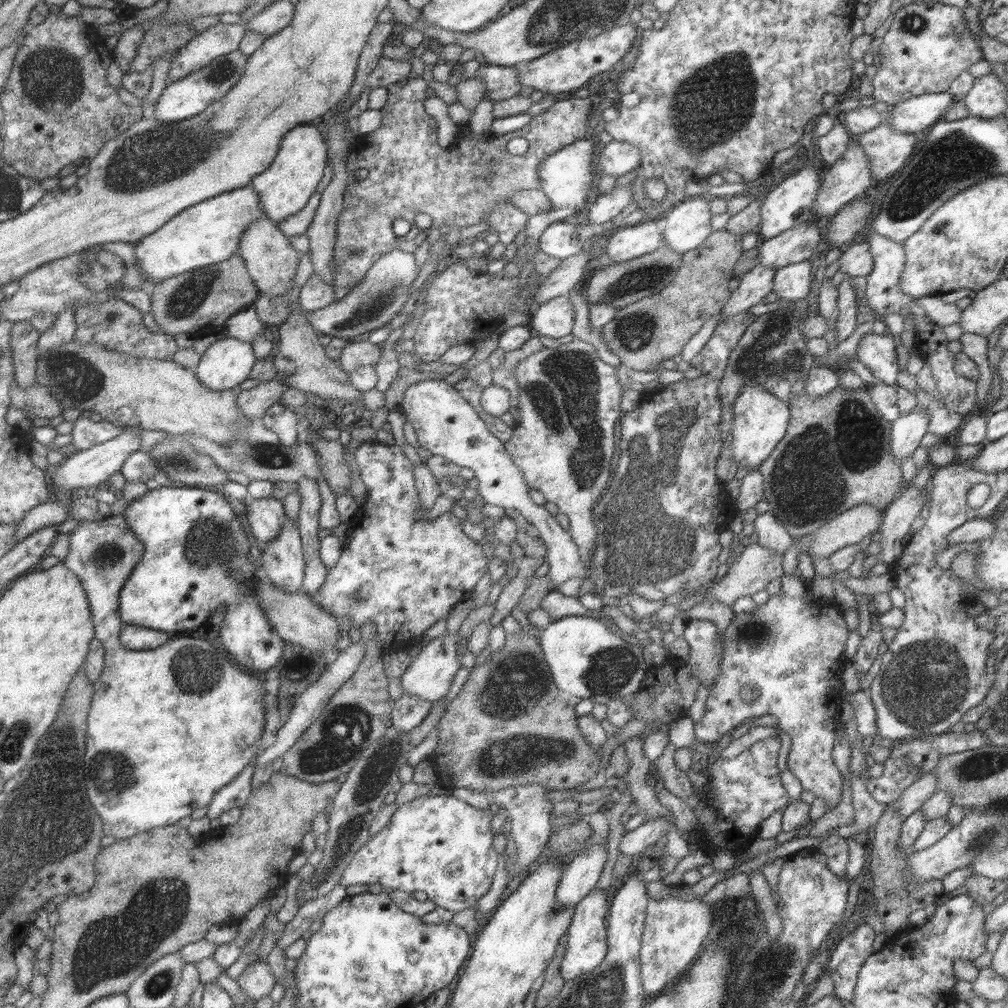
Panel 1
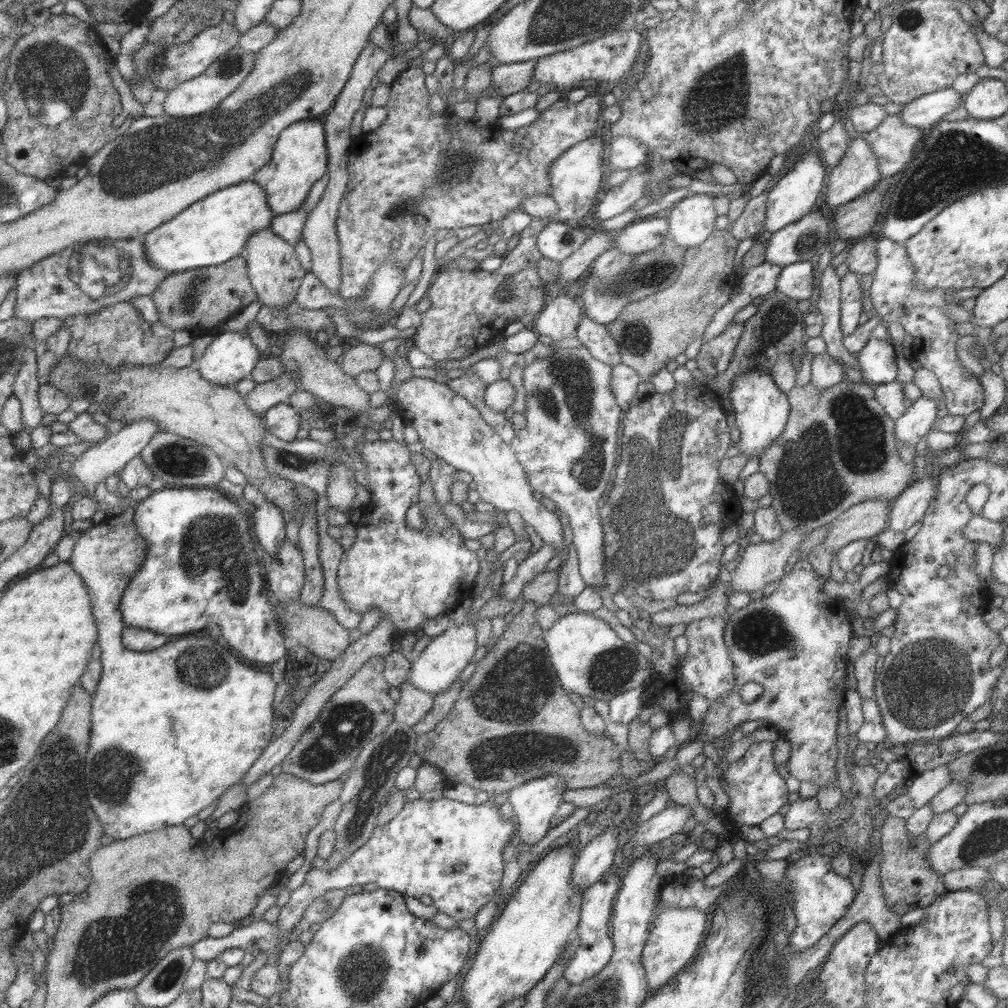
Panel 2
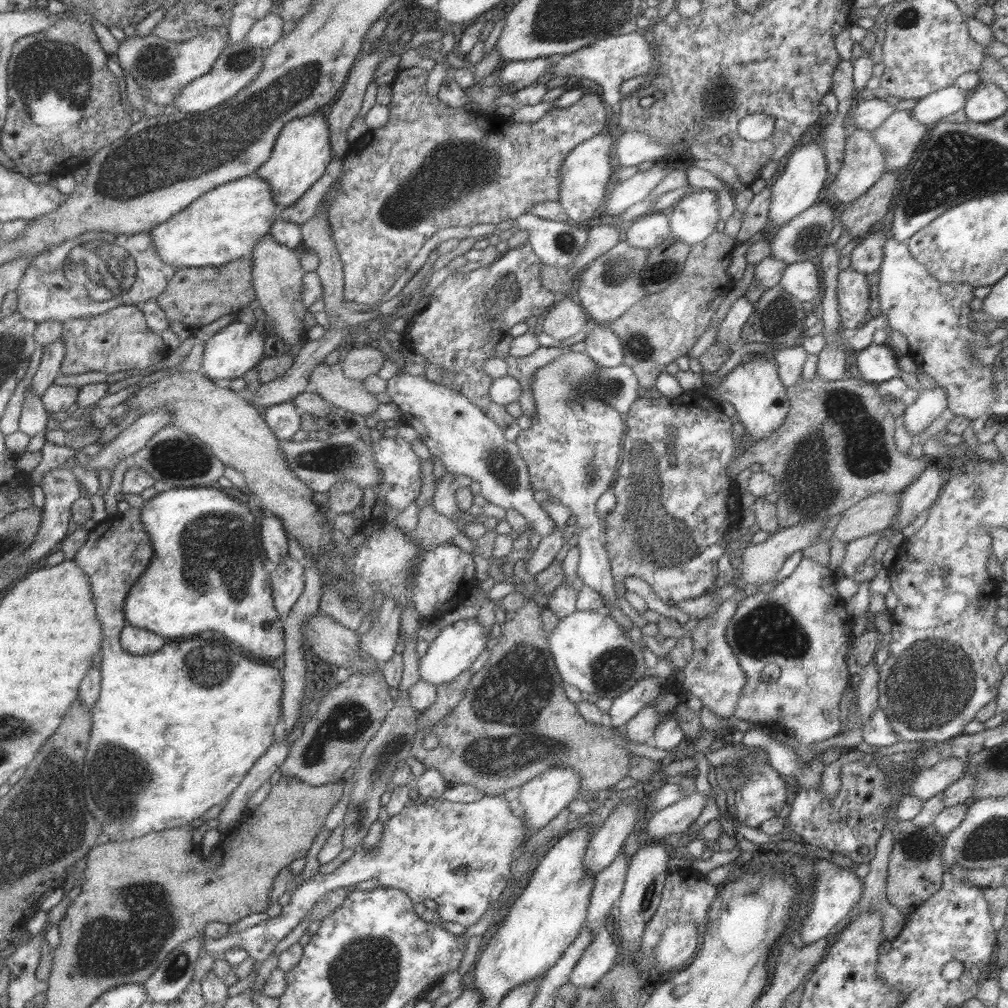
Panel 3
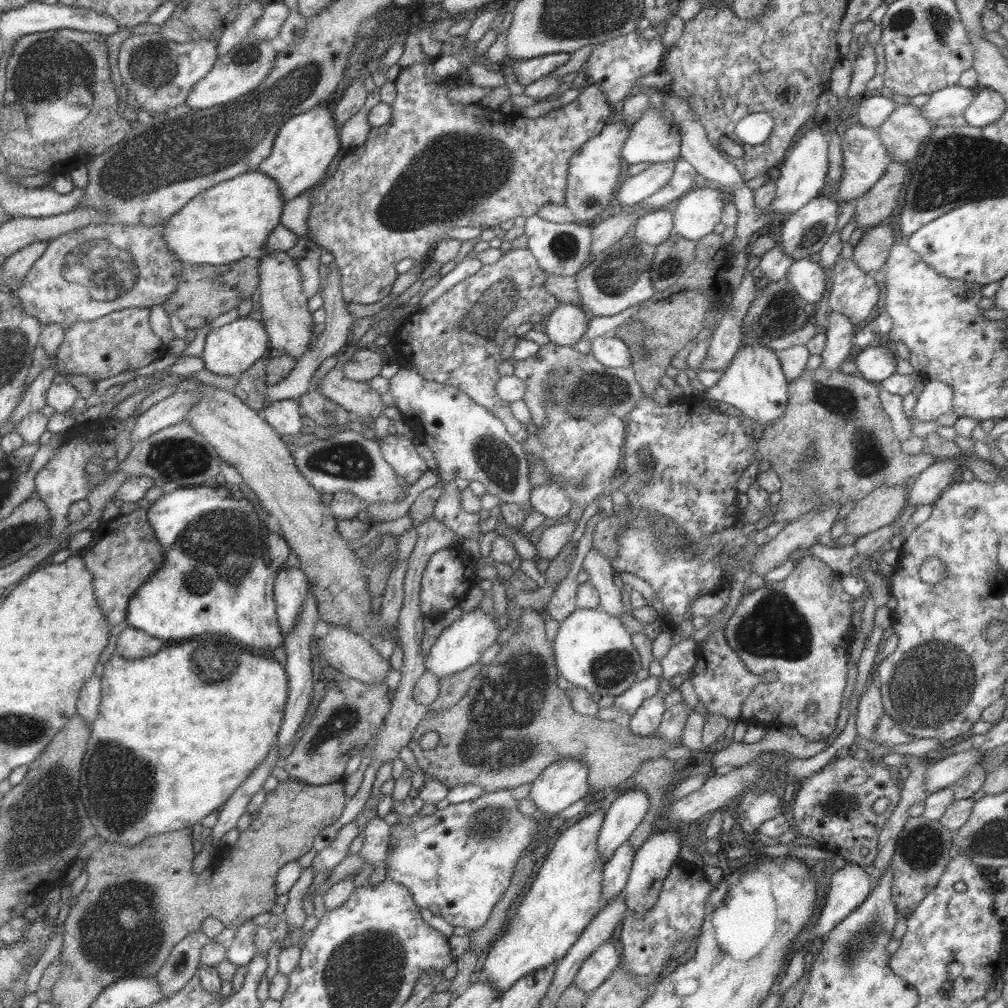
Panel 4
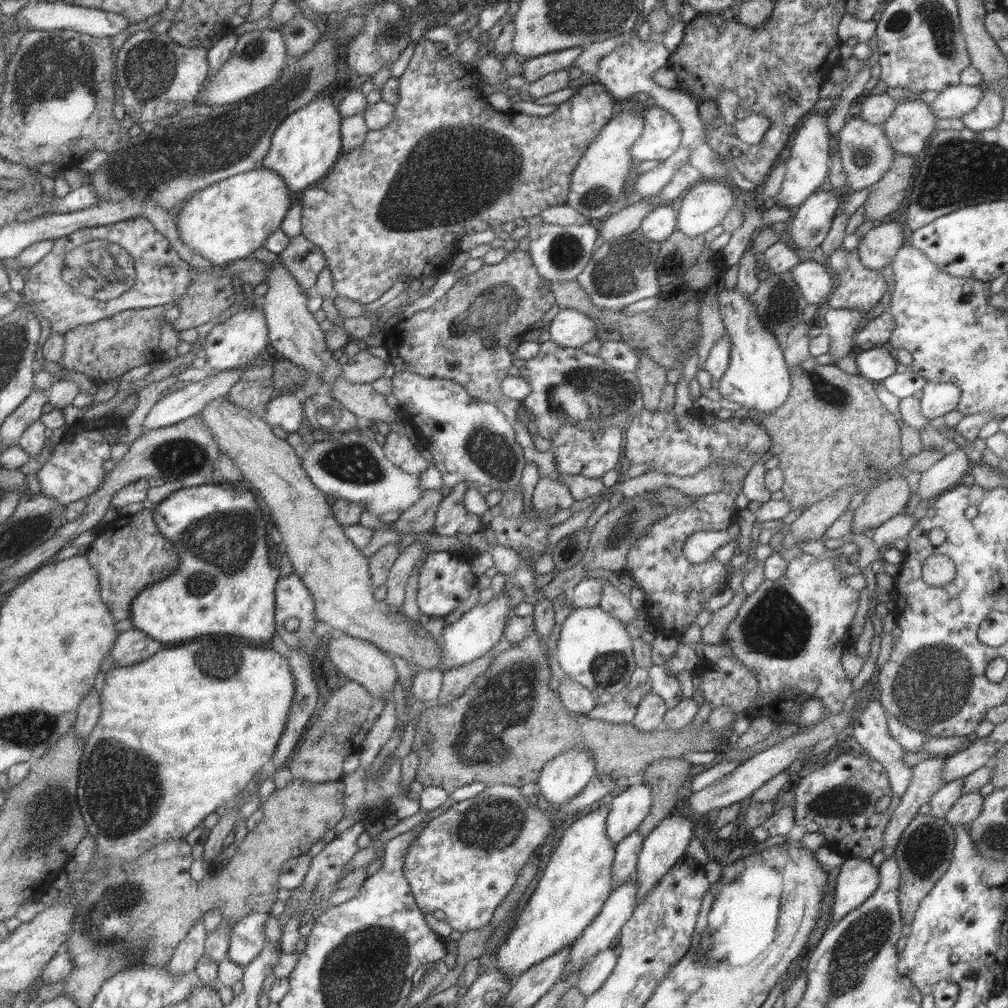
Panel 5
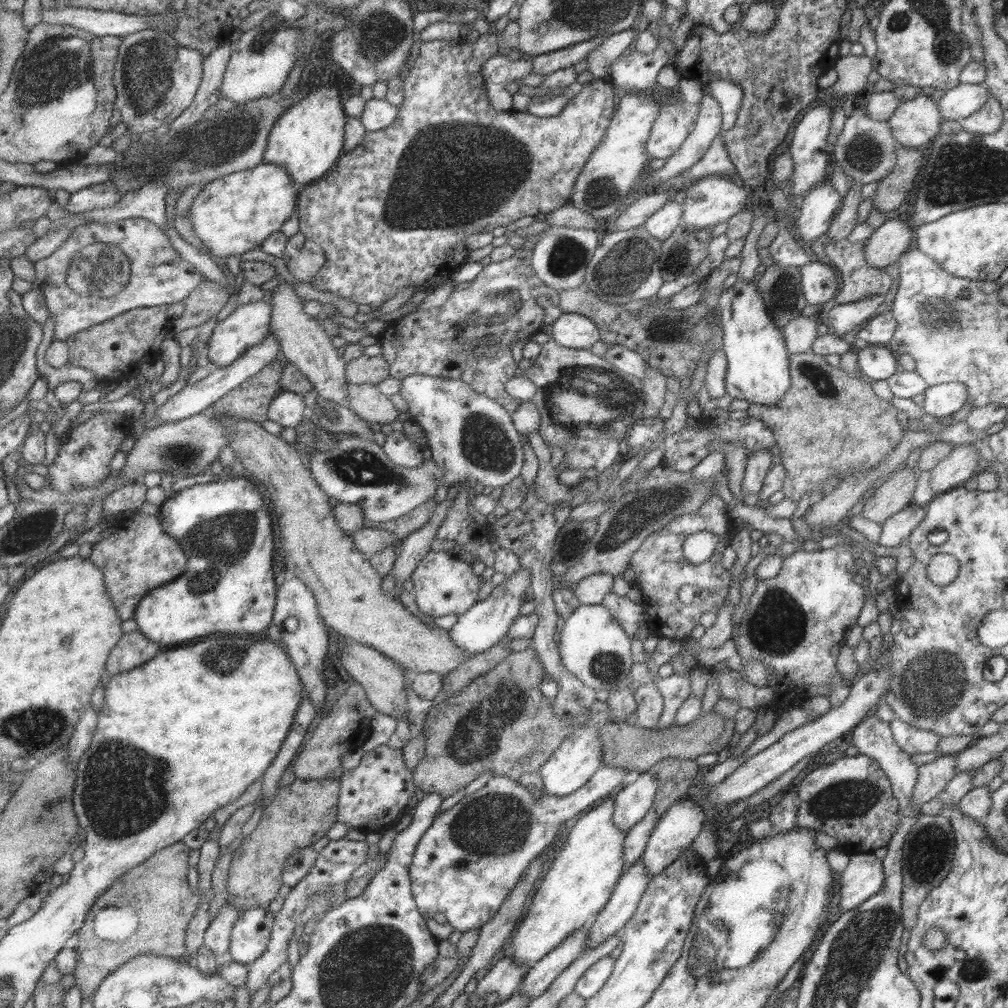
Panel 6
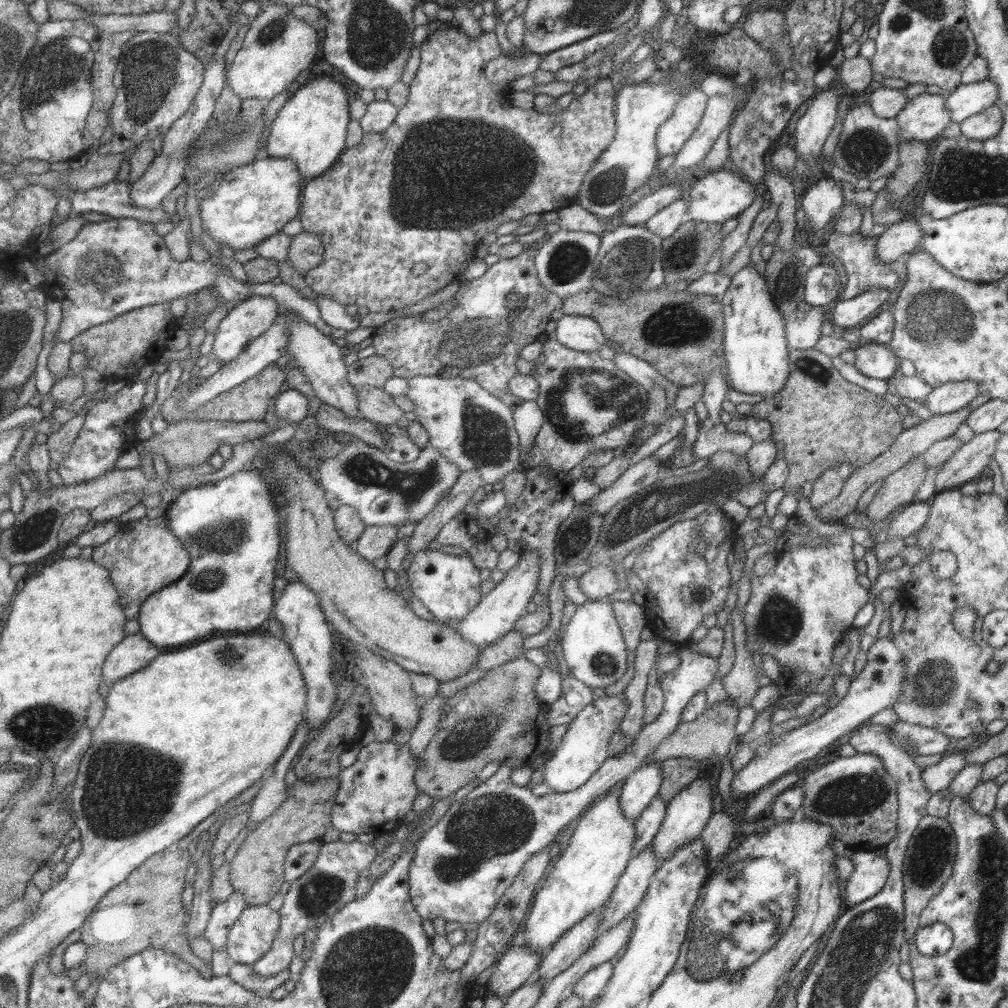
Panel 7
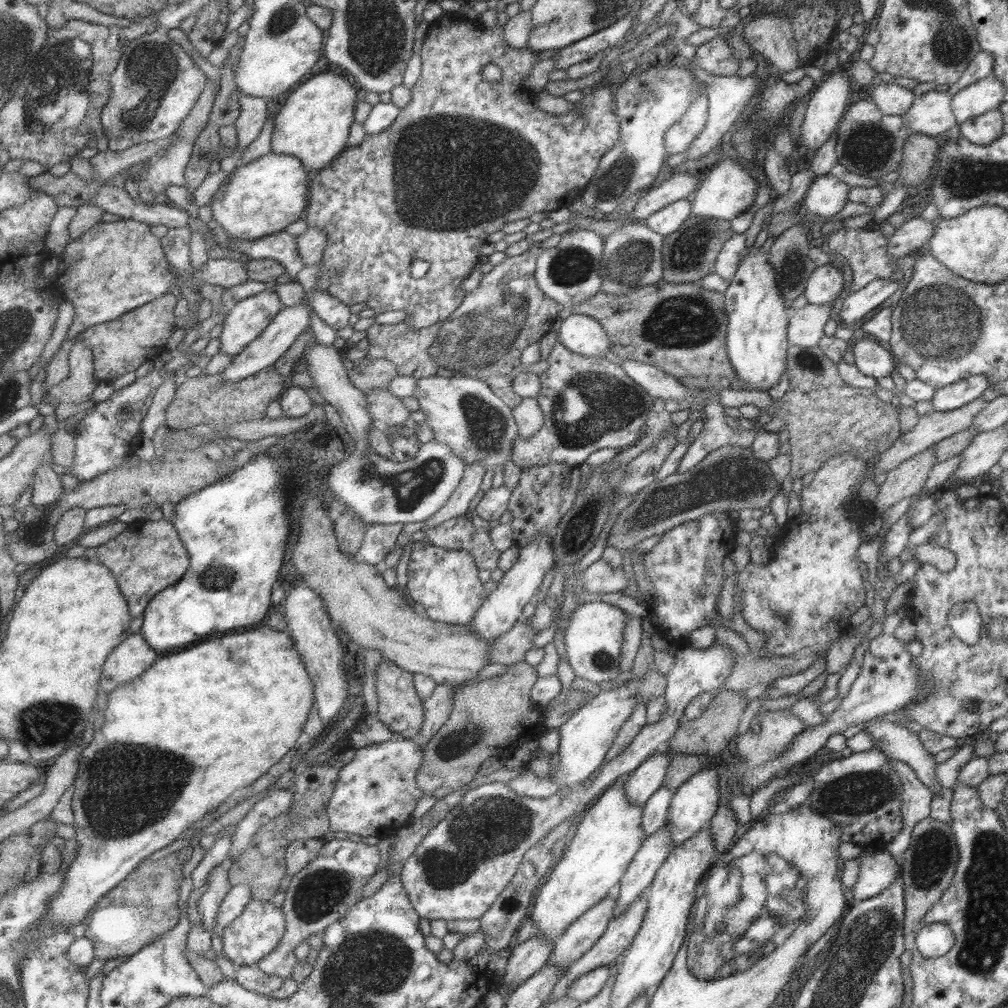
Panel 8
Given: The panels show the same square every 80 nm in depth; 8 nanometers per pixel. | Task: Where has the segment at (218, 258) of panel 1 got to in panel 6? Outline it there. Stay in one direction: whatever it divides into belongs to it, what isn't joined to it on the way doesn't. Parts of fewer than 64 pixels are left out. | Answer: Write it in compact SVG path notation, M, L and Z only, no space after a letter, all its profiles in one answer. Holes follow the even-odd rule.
M262 161L250 169L238 170L226 174L225 177L216 178L203 185L202 189L194 196L189 207L189 219L197 238L217 258L228 256L239 257L247 250L263 246L265 238L271 233L279 231L281 225L296 210L300 187L292 181L287 169L283 165L273 165Z

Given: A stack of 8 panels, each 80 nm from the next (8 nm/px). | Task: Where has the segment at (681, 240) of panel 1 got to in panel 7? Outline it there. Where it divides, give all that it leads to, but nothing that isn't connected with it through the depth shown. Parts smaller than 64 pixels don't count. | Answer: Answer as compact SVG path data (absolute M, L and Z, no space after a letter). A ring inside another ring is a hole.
M721 168L709 171L697 178L693 188L686 193L689 195L687 218L699 222L723 223L741 214L756 195L750 182L741 180L739 175Z

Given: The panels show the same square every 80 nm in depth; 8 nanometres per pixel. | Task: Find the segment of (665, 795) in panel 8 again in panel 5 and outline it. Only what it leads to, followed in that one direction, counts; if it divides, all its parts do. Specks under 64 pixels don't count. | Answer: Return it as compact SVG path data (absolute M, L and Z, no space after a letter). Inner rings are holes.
M639 830L631 832L629 836L619 840L615 846L615 855L613 865L611 865L611 888L617 888L625 884L637 869L637 859L641 845L643 845L643 836Z

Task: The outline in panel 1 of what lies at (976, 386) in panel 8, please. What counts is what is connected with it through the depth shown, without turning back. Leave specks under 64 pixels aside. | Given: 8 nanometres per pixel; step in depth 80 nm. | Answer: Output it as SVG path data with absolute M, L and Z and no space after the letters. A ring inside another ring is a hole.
M913 408L898 417L890 426L891 458L900 464L919 446L921 437L928 432L930 416L922 408Z

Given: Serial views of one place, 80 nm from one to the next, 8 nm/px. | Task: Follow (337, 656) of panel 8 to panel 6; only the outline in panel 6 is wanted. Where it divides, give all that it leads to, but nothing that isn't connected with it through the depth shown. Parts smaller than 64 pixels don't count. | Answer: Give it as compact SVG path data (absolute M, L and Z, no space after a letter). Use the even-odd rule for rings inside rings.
M288 574L283 583L279 586L279 589L276 590L276 600L272 612L271 624L275 624L275 626L282 628L283 620L289 618L289 616L293 616L293 618L297 619L297 628L293 632L281 630L280 643L283 644L286 653L290 657L290 661L293 663L294 669L297 671L302 688L304 688L304 692L306 692L306 696L308 696L310 703L313 705L316 712L321 712L321 707L324 705L327 692L323 674L323 655L327 650L327 627L324 625L323 619L318 613L316 602L311 590L309 590L297 577Z

